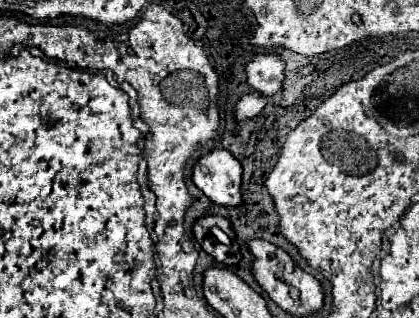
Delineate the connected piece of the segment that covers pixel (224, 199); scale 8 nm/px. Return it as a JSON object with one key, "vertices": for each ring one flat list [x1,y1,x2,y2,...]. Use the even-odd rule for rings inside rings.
{"vertices":[[214,150,194,166,194,184,220,206,242,206,242,164,228,150]]}

